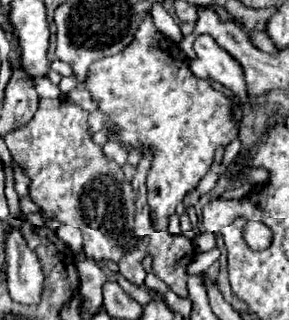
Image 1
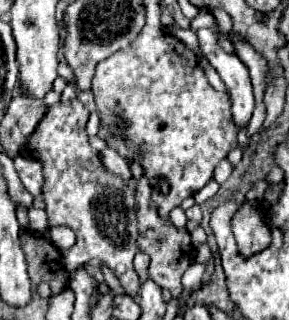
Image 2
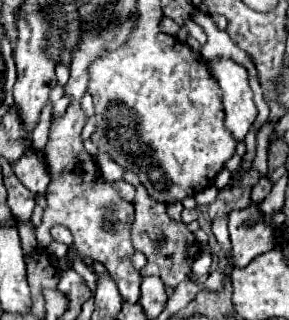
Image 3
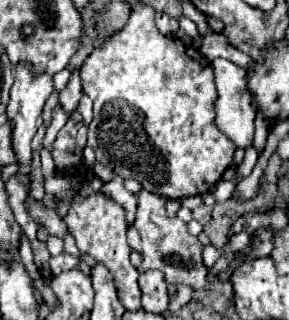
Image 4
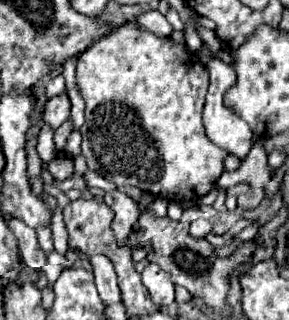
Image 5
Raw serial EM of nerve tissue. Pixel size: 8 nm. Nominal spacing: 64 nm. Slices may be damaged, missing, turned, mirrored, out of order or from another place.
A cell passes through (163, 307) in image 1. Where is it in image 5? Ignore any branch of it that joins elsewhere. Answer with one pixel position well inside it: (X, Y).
(162, 289)

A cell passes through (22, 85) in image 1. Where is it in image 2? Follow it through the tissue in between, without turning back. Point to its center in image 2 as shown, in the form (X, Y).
(22, 116)

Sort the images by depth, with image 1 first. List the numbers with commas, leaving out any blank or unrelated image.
1, 2, 3, 4, 5

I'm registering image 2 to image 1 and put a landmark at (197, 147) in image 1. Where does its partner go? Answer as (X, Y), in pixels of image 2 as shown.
(204, 147)

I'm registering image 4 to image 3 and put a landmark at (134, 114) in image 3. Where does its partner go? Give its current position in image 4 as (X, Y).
(134, 114)

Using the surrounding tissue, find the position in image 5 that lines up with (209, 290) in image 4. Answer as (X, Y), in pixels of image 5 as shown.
(215, 289)

